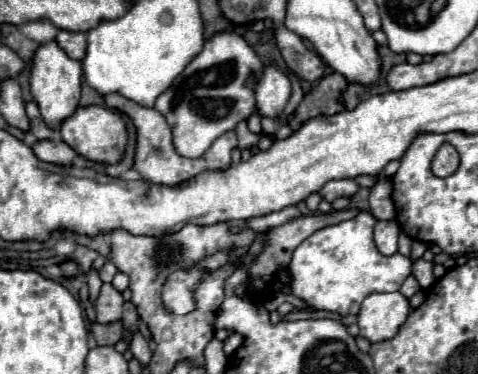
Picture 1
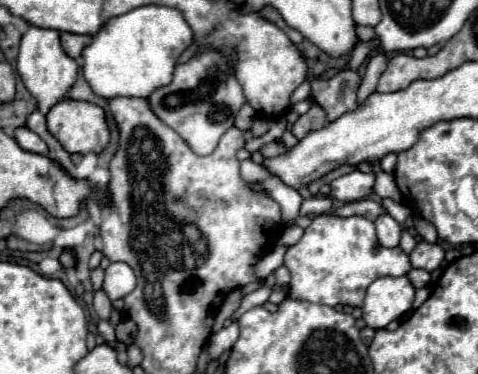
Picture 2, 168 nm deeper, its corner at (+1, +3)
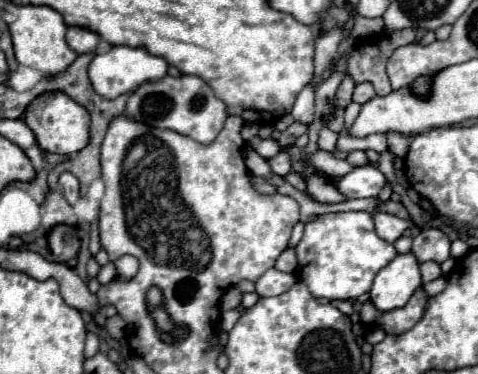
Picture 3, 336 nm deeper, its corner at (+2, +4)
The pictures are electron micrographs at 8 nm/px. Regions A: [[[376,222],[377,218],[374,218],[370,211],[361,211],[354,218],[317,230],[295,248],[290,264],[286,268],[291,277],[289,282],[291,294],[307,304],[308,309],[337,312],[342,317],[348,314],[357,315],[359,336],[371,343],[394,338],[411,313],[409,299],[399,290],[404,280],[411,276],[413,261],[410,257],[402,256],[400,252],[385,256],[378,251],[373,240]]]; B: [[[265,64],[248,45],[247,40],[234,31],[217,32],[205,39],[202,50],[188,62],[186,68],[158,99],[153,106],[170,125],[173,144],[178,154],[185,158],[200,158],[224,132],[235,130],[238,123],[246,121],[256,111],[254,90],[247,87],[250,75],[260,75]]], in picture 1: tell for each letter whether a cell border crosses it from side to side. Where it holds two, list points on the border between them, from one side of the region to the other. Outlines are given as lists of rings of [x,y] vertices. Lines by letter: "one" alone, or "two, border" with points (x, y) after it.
A: two, border (398, 291), (373, 291), (361, 302), (357, 314)
B: one

